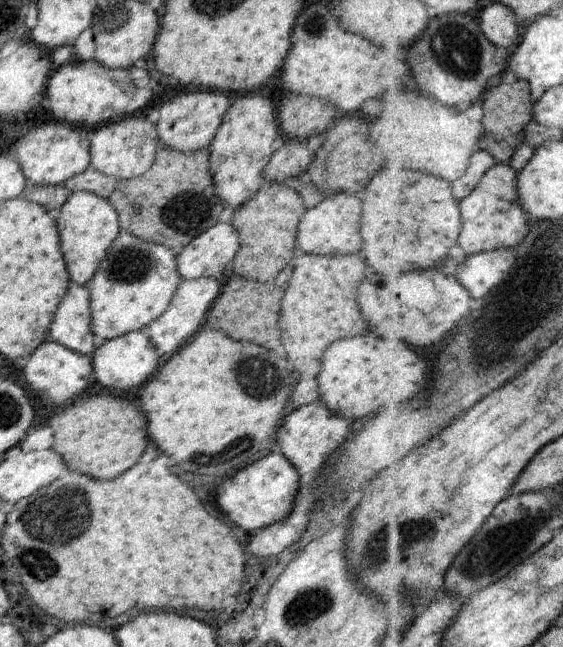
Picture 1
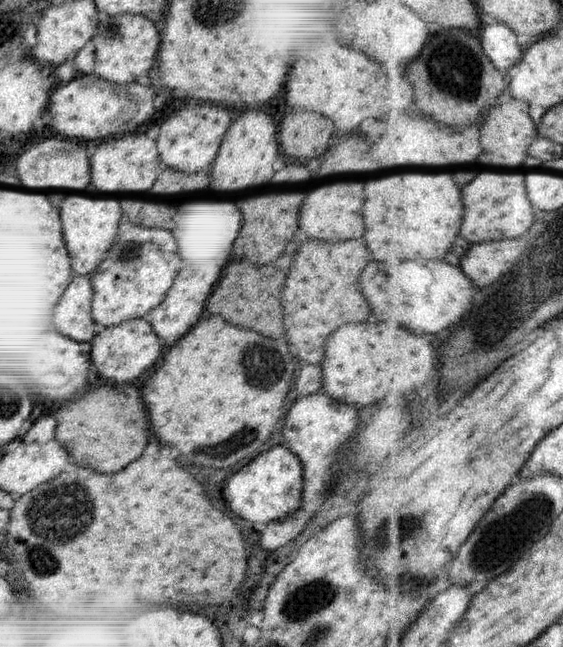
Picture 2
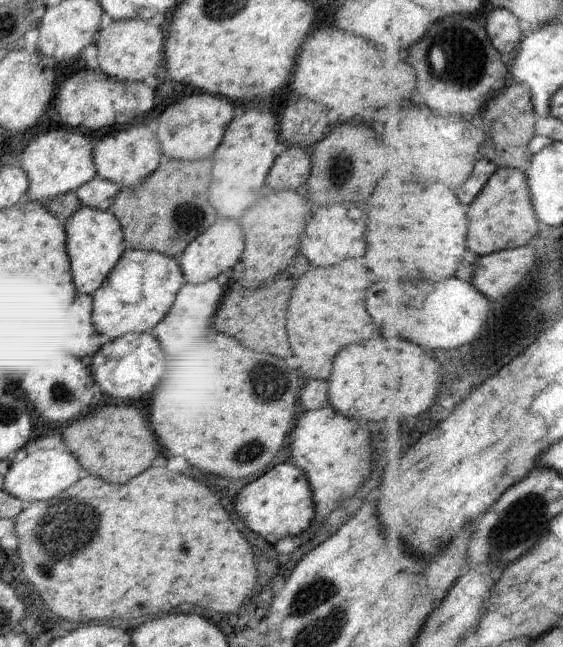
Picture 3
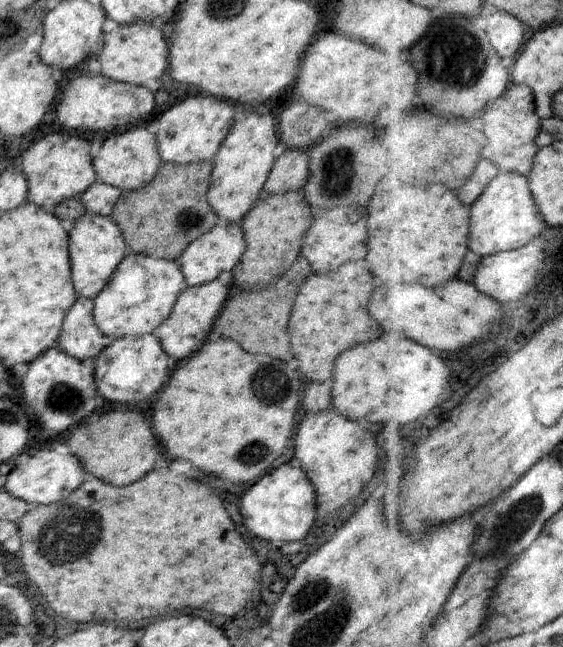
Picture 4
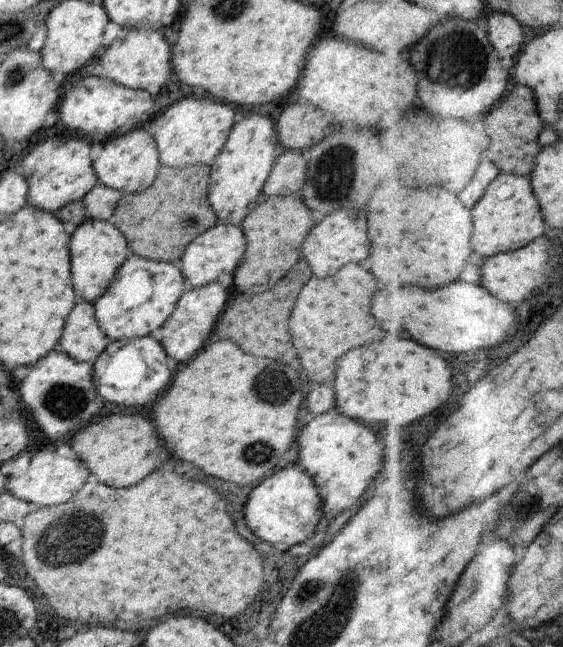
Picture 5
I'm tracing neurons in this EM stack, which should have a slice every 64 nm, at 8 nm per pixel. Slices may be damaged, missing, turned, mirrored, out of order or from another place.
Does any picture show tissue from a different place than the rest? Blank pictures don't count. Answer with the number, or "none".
none

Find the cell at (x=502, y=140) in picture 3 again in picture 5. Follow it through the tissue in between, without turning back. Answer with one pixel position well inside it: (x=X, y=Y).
(x=517, y=129)

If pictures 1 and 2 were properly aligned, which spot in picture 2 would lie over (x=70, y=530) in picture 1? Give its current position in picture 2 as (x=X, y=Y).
(x=70, y=524)

